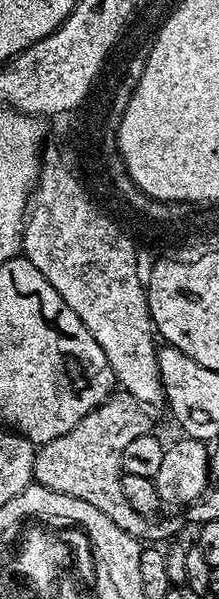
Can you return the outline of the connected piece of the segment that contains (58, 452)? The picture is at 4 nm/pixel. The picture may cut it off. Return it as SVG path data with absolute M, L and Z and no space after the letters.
M125 391L110 395L98 408L93 408L67 434L55 438L51 442L37 448L33 479L38 484L47 486L47 490L59 490L59 494L71 494L71 498L79 498L95 506L95 510L103 510L119 530L127 530L135 539L142 542L168 541L181 528L181 520L173 516L170 520L150 518L139 513L127 502L123 494L123 473L121 471L121 455L135 438L146 435L150 431L148 411L134 397Z

